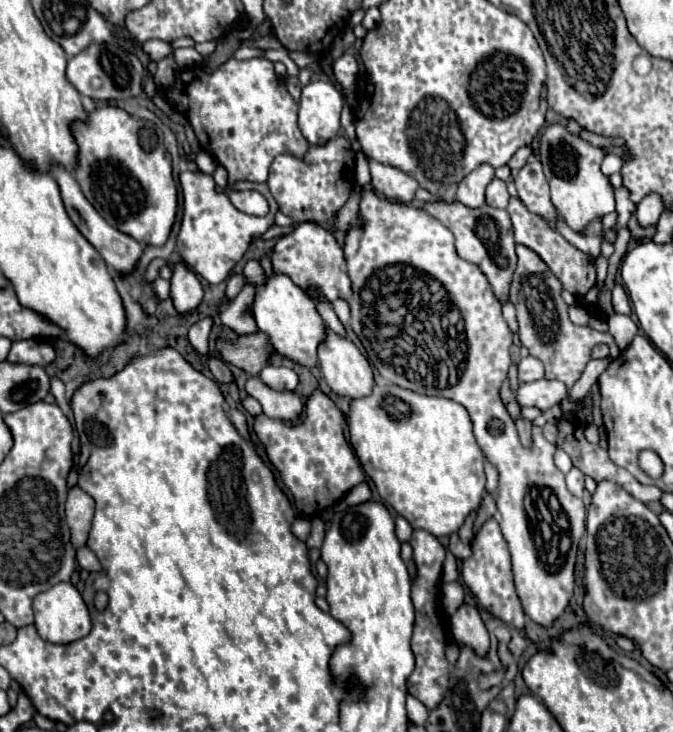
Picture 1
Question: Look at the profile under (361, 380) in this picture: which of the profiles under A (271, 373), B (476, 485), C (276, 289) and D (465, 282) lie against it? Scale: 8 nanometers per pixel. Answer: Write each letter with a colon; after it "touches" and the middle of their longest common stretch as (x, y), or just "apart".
A: apart
B: touches (366, 395)
C: touches (317, 347)
D: touches (370, 363)

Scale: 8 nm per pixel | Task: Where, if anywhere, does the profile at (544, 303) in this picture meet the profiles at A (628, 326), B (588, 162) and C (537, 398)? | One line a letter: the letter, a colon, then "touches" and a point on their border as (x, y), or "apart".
A: touches (614, 341)
B: apart
C: touches (559, 381)

